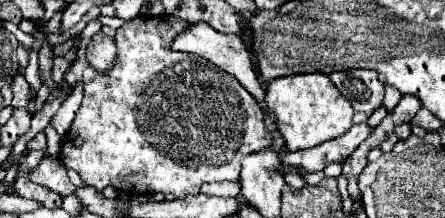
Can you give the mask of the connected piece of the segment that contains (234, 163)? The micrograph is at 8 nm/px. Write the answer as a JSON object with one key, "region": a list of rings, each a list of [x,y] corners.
{"region":[[[137,16],[137,18],[133,18],[133,22],[127,22],[125,26],[121,26],[117,30],[117,34],[115,34],[115,44],[117,44],[117,50],[119,50],[119,58],[117,58],[115,66],[109,70],[109,74],[97,74],[89,66],[89,62],[85,58],[77,58],[67,68],[63,78],[65,78],[69,88],[73,88],[75,82],[83,84],[83,102],[81,102],[81,108],[79,108],[71,128],[69,128],[69,134],[63,138],[63,146],[61,146],[59,158],[69,170],[75,170],[87,186],[93,186],[99,192],[103,188],[107,188],[107,186],[113,186],[115,190],[125,192],[125,194],[155,194],[155,192],[167,194],[167,192],[171,192],[177,198],[183,198],[187,194],[197,194],[201,184],[205,184],[205,182],[223,182],[223,180],[237,182],[239,180],[239,172],[241,172],[241,160],[247,154],[255,152],[255,150],[271,148],[271,138],[269,138],[269,132],[263,126],[263,112],[261,112],[259,104],[253,100],[253,96],[233,76],[225,74],[223,70],[213,66],[209,60],[197,58],[193,54],[171,50],[173,38],[177,34],[181,34],[181,30],[185,30],[185,26],[189,26],[189,22],[183,22],[183,20],[175,18],[175,16]]]}

